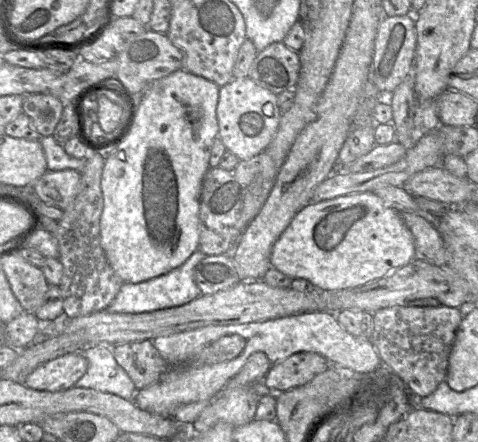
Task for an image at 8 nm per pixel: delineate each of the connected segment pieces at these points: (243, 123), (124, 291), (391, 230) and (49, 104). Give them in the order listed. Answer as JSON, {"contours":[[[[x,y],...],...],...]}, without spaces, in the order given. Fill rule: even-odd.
{"contours":[[[[250,77],[233,78],[220,86],[216,110],[219,138],[239,160],[249,160],[263,152],[272,142],[280,125],[282,111],[277,95]]],[[[197,249],[182,265],[161,276],[140,283],[124,282],[114,300],[105,309],[113,313],[142,313],[178,307],[191,302],[202,293],[194,279],[196,265],[206,257]]],[[[364,192],[361,194],[340,196],[317,203],[309,203],[295,215],[289,226],[273,245],[270,256],[270,263],[273,268],[277,269],[292,279],[302,278],[311,282],[318,289],[336,291],[360,287],[374,280],[383,278],[392,271],[395,271],[398,268],[409,264],[414,259],[415,247],[413,236],[404,223],[400,213],[388,207],[383,202],[383,200],[376,196],[373,192]]],[[[32,93],[24,96],[22,112],[31,120],[41,137],[50,136],[60,119],[64,102],[48,93]]]]}

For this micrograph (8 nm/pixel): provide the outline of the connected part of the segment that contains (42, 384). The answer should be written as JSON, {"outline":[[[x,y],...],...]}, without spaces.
{"outline":[[[79,352],[67,353],[35,368],[25,379],[28,388],[58,392],[74,387],[86,373],[87,359]]]}

